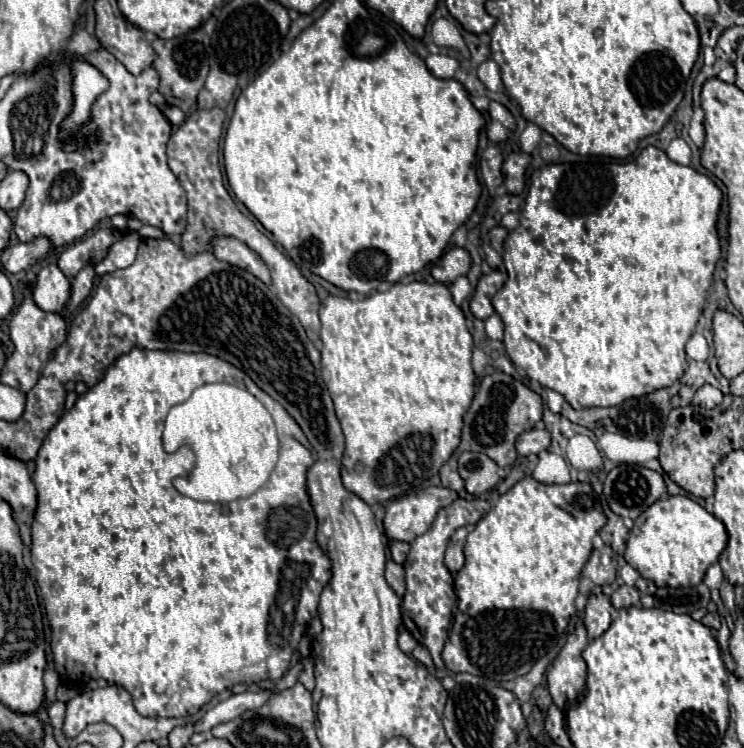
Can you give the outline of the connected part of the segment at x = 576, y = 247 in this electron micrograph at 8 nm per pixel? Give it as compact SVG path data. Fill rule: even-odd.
M648 146L644 148L640 154L638 154L638 162L636 160L628 160L628 162L620 162L620 160L608 160L606 156L590 156L582 162L576 162L576 164L548 164L540 170L536 170L532 174L532 184L528 188L528 196L526 196L526 204L524 204L524 210L522 210L522 216L520 216L520 226L516 228L516 232L512 230L504 242L503 251L503 263L508 274L508 279L504 286L498 290L498 294L494 294L494 310L500 314L502 322L504 322L504 344L506 344L506 350L508 350L508 356L510 360L524 368L526 374L532 378L532 380L538 380L542 386L546 388L552 388L556 392L560 392L568 404L572 408L590 408L590 406L614 406L614 404L620 404L628 398L638 398L638 396L644 396L644 394L650 394L654 390L660 390L660 388L666 388L666 386L672 386L687 368L686 352L684 352L684 346L686 346L686 340L694 334L696 330L696 324L698 324L698 318L702 314L702 308L704 308L704 300L706 300L706 292L712 284L712 274L714 274L714 268L716 268L716 262L720 260L720 238L718 238L718 230L716 230L716 224L718 224L718 212L720 212L720 204L722 204L722 190L714 184L714 180L710 180L708 176L696 172L694 168L690 166L682 166L682 164L676 164L672 162L664 150L656 148L656 146Z

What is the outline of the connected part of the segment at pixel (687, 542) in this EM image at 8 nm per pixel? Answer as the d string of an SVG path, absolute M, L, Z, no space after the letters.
M666 496L634 520L624 558L642 578L652 580L656 586L698 586L708 566L712 566L726 548L726 542L728 534L724 524L698 502L688 496Z

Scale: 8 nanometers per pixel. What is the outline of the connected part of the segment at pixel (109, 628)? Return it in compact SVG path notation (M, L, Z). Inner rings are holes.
M134 348L134 352L128 352L126 356L120 356L120 358L108 368L106 376L104 376L94 388L90 388L90 390L82 394L82 396L76 400L76 404L72 406L72 410L68 410L68 412L58 420L58 424L50 430L50 436L46 436L46 440L42 442L42 448L40 448L38 458L36 458L36 474L32 476L32 480L36 482L36 490L38 490L38 512L36 512L34 524L32 524L32 562L34 562L36 570L38 570L36 582L38 582L40 590L42 590L42 598L44 598L44 604L46 604L46 616L48 616L48 622L50 622L50 626L52 626L52 642L50 642L50 646L52 646L52 654L54 654L54 662L56 662L56 672L60 674L60 680L62 680L62 682L78 682L78 680L82 680L82 676L90 676L90 678L94 678L94 680L96 680L96 678L104 678L106 682L118 684L118 686L126 688L126 690L132 694L132 698L134 698L134 708L136 708L138 714L148 716L148 718L170 718L170 716L192 716L192 714L196 714L204 704L208 704L208 702L214 698L214 694L220 694L222 690L226 690L226 688L230 688L230 686L234 686L234 684L246 684L246 682L248 682L248 684L264 684L264 682L268 682L268 680L272 678L272 670L274 670L274 682L276 682L276 680L280 680L280 678L284 676L284 672L288 672L292 654L294 654L294 650L298 648L298 642L300 642L302 634L306 632L308 622L318 614L320 592L324 590L324 586L326 586L326 584L330 582L330 578L332 578L332 560L324 554L324 550L322 550L322 548L318 546L318 542L316 542L316 514L314 514L314 508L312 508L312 504L310 504L310 496L308 496L308 490L306 490L306 472L308 472L308 468L314 464L314 458L312 458L312 452L310 452L306 446L302 446L302 444L298 442L300 432L302 432L301 428L293 418L290 418L290 415L286 412L284 407L278 404L274 398L270 398L264 390L260 390L260 388L252 382L252 378L246 376L246 372L242 372L242 370L238 370L236 366L232 366L230 362L226 362L226 360L222 360L222 358L218 358L218 356L210 356L210 354L206 354L206 352L196 352L196 354L192 354L192 352L168 352L168 350L140 350L140 348ZM218 382L220 382L220 384L234 384L234 386L244 387L248 392L252 392L258 400L262 400L262 404L266 404L268 412L274 416L276 432L285 433L280 434L280 460L278 460L278 464L276 464L276 468L274 468L274 472L272 472L270 480L268 480L254 496L250 496L250 498L246 498L246 500L234 500L234 502L228 502L228 504L196 502L196 500L192 500L192 498L182 496L182 494L172 486L172 480L174 480L178 474L186 474L186 472L192 468L192 464L194 464L194 454L190 452L190 448L180 448L178 452L174 452L174 456L170 456L170 454L166 454L164 448L162 448L162 428L164 428L166 412L168 412L174 404L180 404L182 400L190 398L190 392L192 392L194 388L198 388L198 386L202 386L202 384L218 384ZM272 616L280 616L280 624L274 624L274 622L272 622Z

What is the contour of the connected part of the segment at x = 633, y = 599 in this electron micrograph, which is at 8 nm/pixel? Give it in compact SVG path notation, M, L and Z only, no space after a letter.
M620 586L614 594L612 594L612 606L616 610L620 608L630 608L630 606L638 606L640 604L640 592L634 586Z

